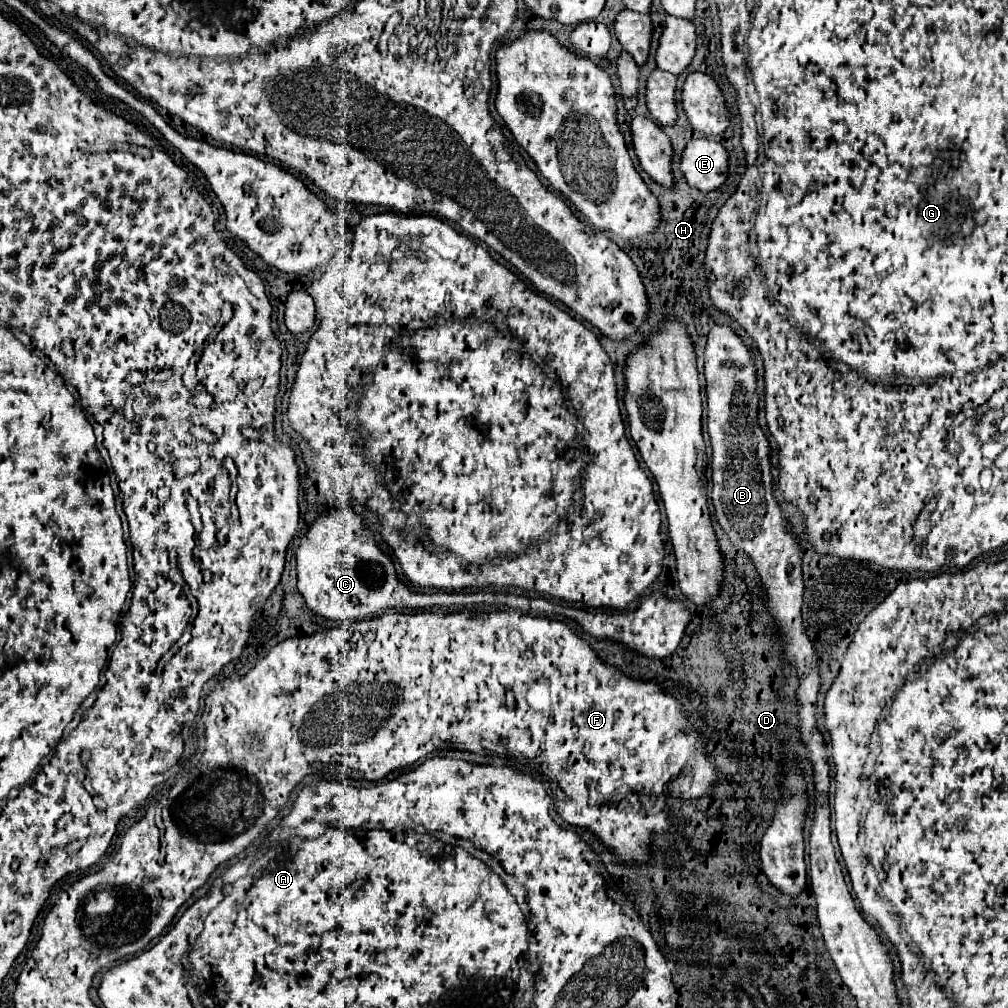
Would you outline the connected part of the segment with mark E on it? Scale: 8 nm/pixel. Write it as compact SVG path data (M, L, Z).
M708 138L690 140L682 152L680 172L692 188L710 192L726 180L728 154L720 142Z

